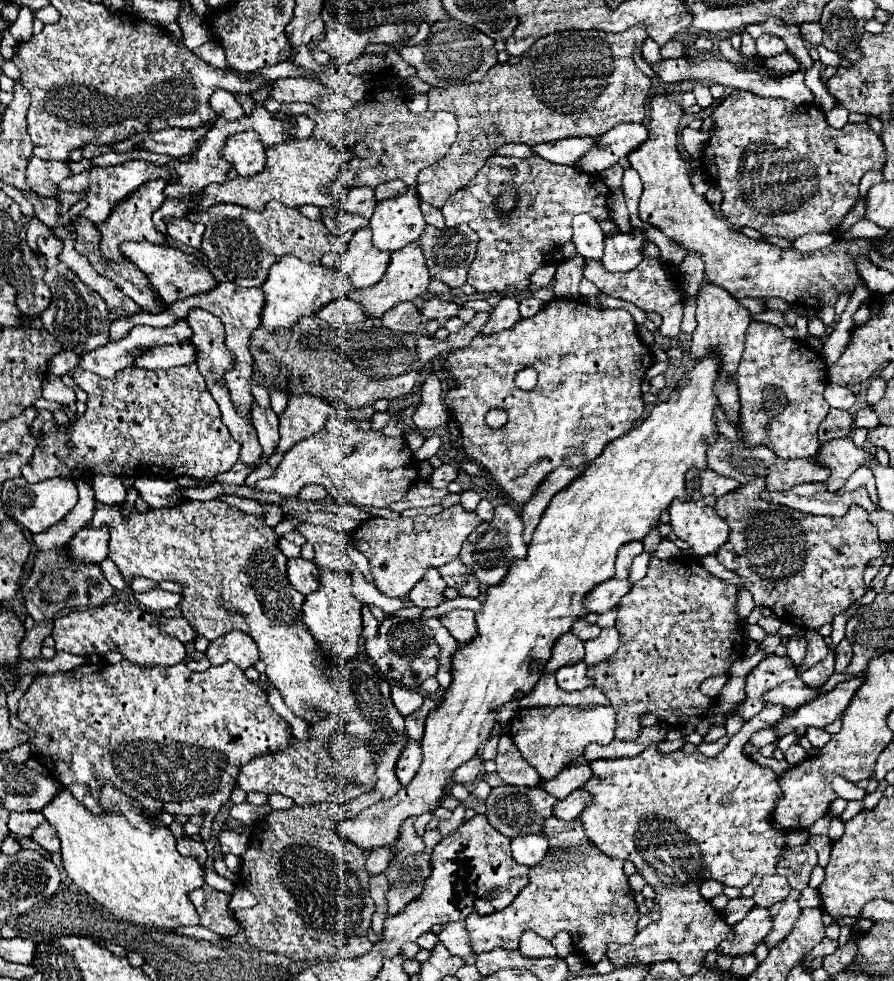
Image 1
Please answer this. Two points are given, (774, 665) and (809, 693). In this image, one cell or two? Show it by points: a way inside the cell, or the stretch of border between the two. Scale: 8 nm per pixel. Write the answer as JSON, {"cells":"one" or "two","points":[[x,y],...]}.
{"cells":"two","points":[[766,705],[762,699],[762,695],[765,692],[768,692],[771,688],[779,687],[787,680],[792,680],[798,675]]}

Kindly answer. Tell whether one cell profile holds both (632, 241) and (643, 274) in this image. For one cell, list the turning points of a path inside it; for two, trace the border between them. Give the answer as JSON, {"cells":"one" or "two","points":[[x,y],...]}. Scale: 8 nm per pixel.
{"cells":"two","points":[[600,259],[604,264],[605,270],[609,272],[628,272],[636,268],[637,264],[640,264],[644,257]]}

